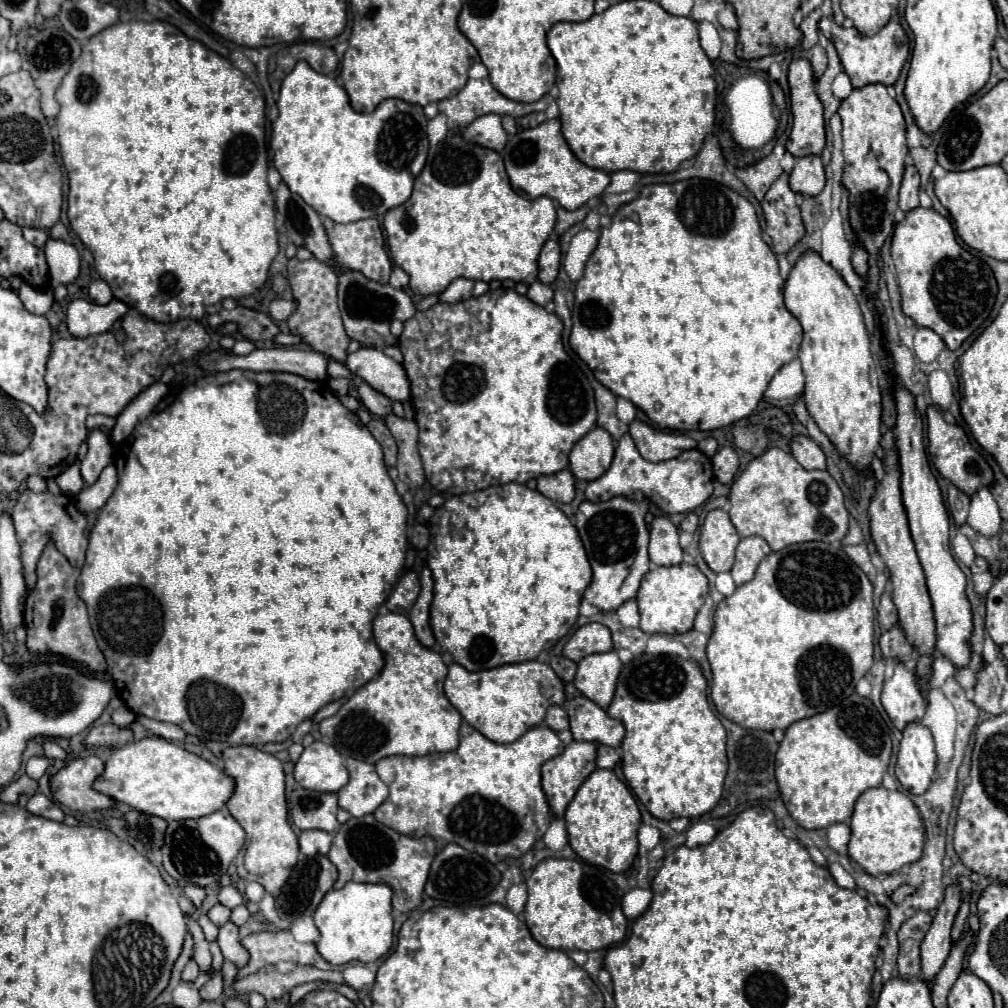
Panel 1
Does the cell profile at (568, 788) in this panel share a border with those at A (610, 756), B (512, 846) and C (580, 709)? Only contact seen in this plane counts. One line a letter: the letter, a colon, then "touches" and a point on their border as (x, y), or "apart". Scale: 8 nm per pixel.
A: touches (596, 756)
B: touches (541, 782)
C: touches (584, 740)

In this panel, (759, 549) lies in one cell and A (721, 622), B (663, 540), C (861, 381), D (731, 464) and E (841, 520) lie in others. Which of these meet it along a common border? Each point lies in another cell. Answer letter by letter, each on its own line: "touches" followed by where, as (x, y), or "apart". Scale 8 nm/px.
A: touches (755, 571)
B: apart
C: apart
D: apart
E: touches (759, 537)

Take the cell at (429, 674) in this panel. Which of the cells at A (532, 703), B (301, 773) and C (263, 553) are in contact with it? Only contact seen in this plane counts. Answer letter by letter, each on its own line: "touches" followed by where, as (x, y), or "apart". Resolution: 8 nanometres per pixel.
A: touches (447, 697)
B: touches (335, 748)
C: touches (379, 649)

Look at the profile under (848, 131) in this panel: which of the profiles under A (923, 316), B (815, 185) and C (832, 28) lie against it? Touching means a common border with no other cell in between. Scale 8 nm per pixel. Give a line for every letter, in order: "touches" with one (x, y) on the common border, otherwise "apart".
A: touches (893, 230)
B: apart
C: touches (874, 83)

